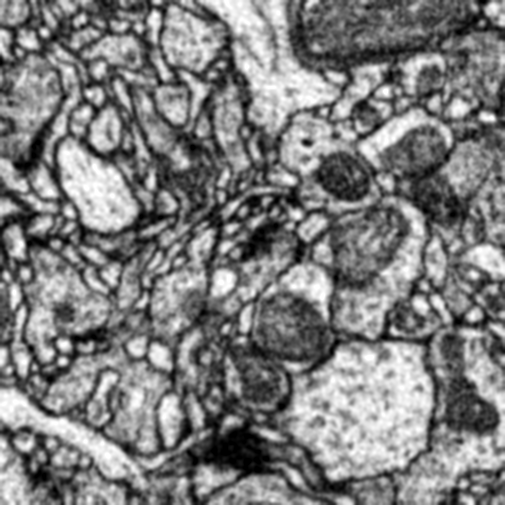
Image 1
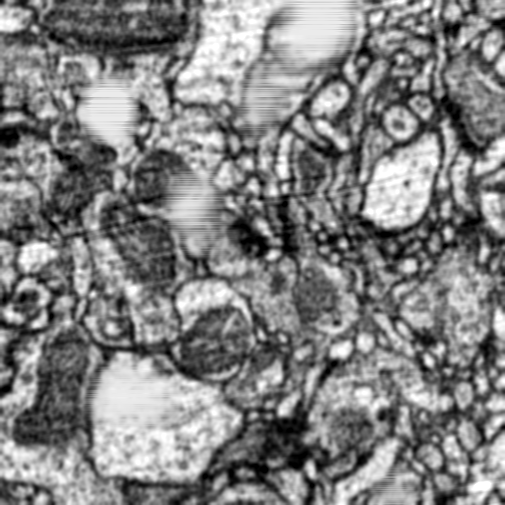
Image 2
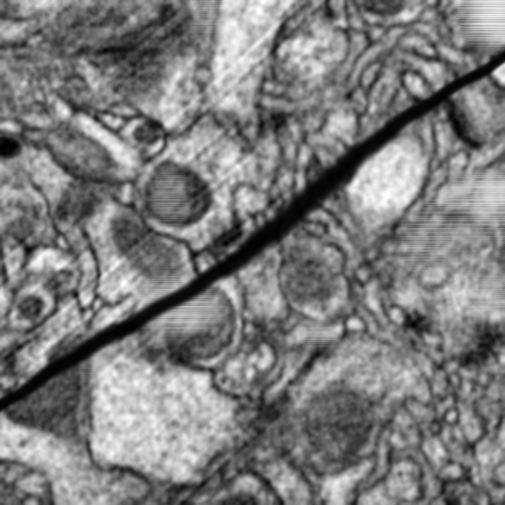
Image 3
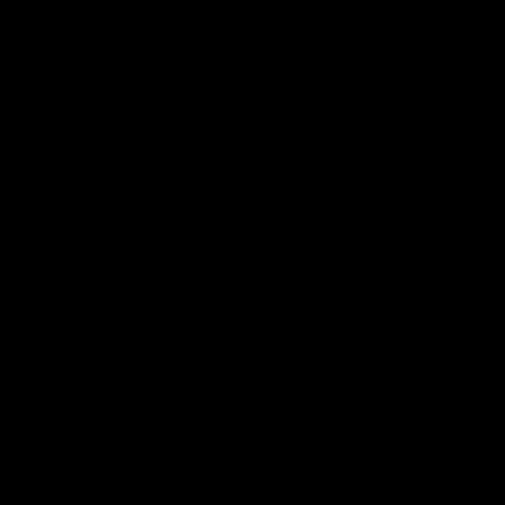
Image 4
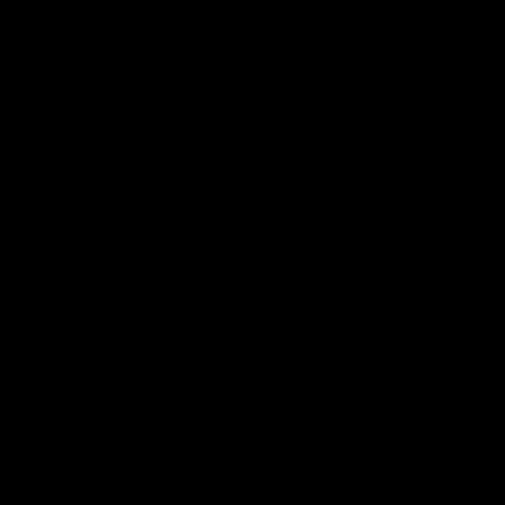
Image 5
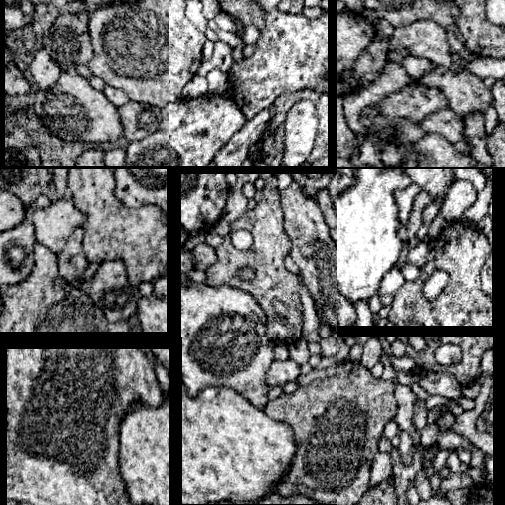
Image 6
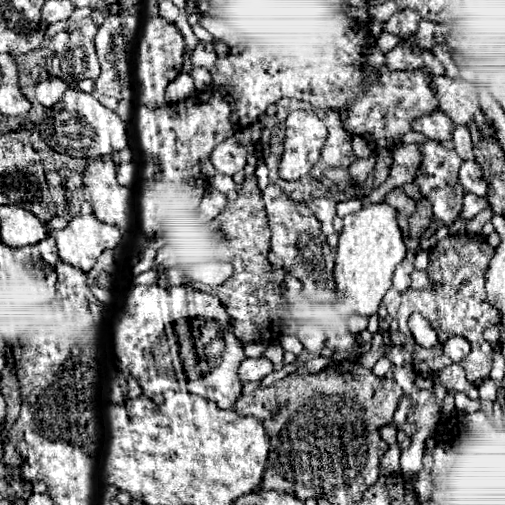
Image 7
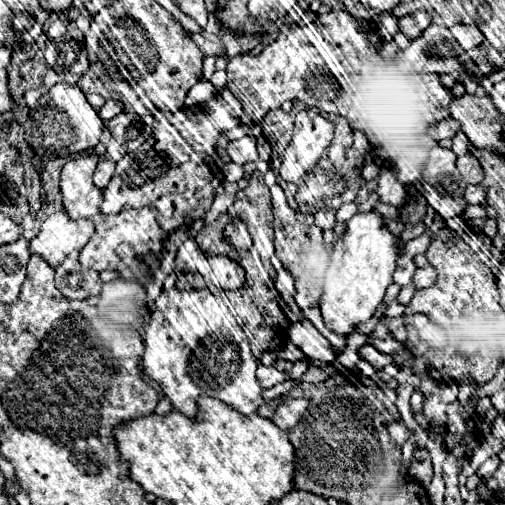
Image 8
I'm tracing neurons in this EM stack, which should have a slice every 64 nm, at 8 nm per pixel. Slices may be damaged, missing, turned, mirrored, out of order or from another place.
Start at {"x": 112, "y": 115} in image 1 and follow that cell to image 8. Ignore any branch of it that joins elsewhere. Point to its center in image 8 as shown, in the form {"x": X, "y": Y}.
{"x": 444, "y": 187}

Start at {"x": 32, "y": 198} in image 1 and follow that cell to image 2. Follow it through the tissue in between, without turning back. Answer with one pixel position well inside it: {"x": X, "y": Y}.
{"x": 504, "y": 175}

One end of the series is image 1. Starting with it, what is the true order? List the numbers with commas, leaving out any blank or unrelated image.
1, 2, 3, 6, 7, 8

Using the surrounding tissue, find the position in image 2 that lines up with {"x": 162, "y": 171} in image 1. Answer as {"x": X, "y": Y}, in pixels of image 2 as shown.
{"x": 342, "y": 159}

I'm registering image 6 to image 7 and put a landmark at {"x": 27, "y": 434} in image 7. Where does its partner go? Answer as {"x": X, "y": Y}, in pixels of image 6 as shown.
{"x": 13, "y": 452}

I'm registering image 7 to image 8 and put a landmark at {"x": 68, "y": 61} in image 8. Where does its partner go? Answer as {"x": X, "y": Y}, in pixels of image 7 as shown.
{"x": 78, "y": 67}

